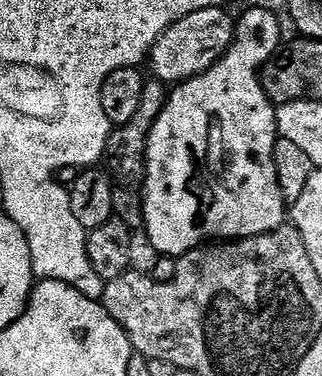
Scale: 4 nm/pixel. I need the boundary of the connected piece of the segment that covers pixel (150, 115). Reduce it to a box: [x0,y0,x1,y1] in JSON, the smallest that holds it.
[103,80,170,231]

